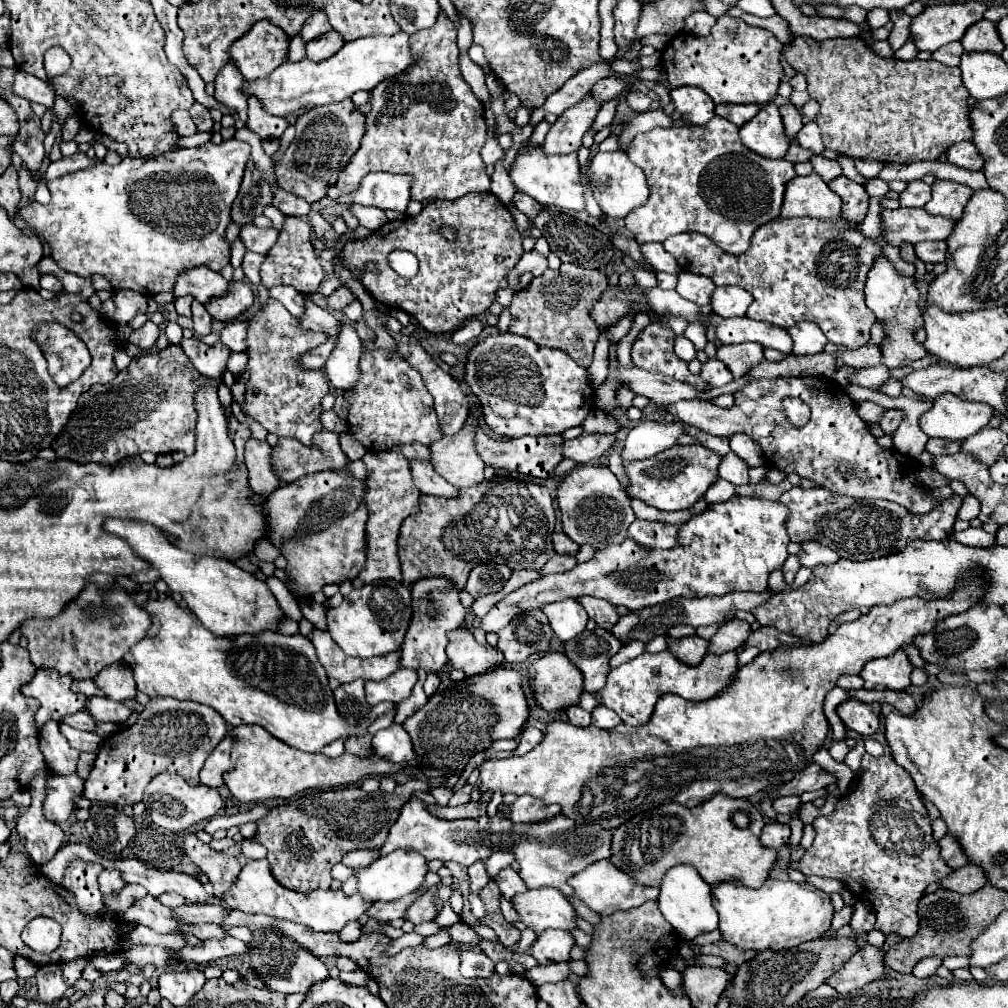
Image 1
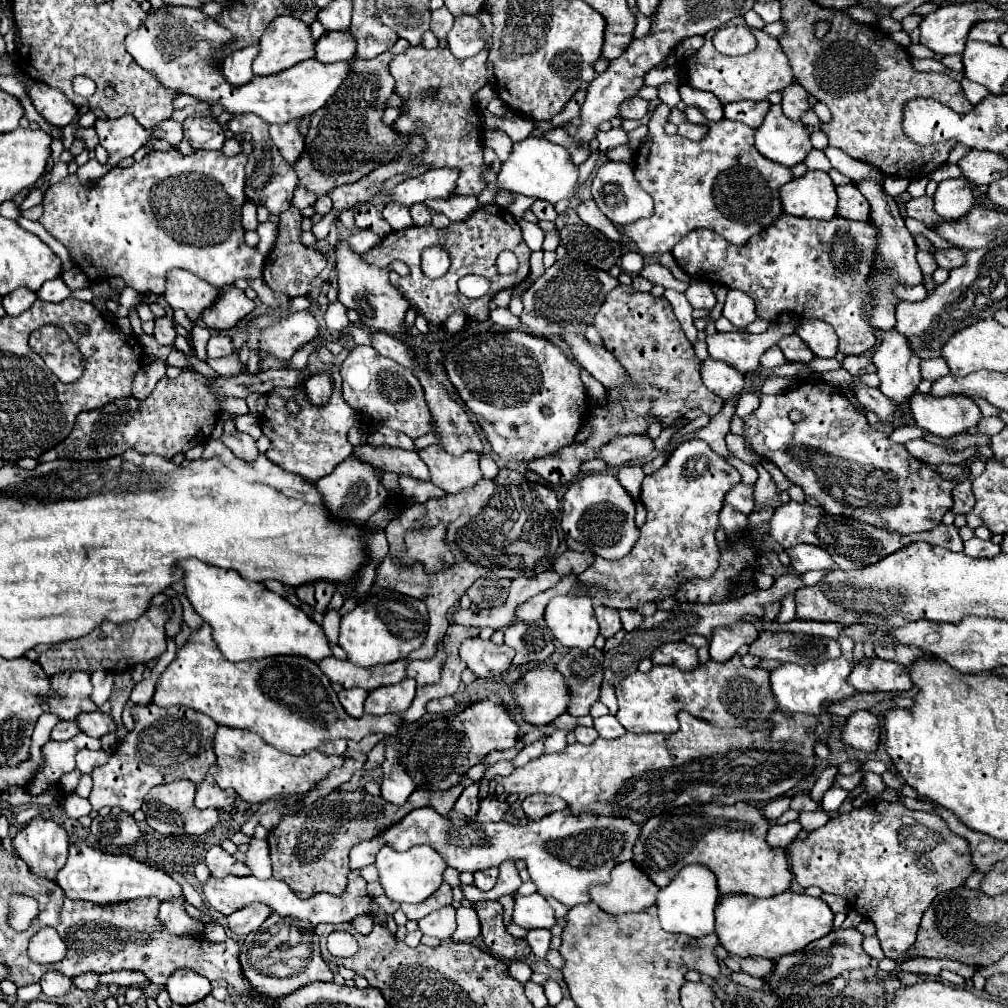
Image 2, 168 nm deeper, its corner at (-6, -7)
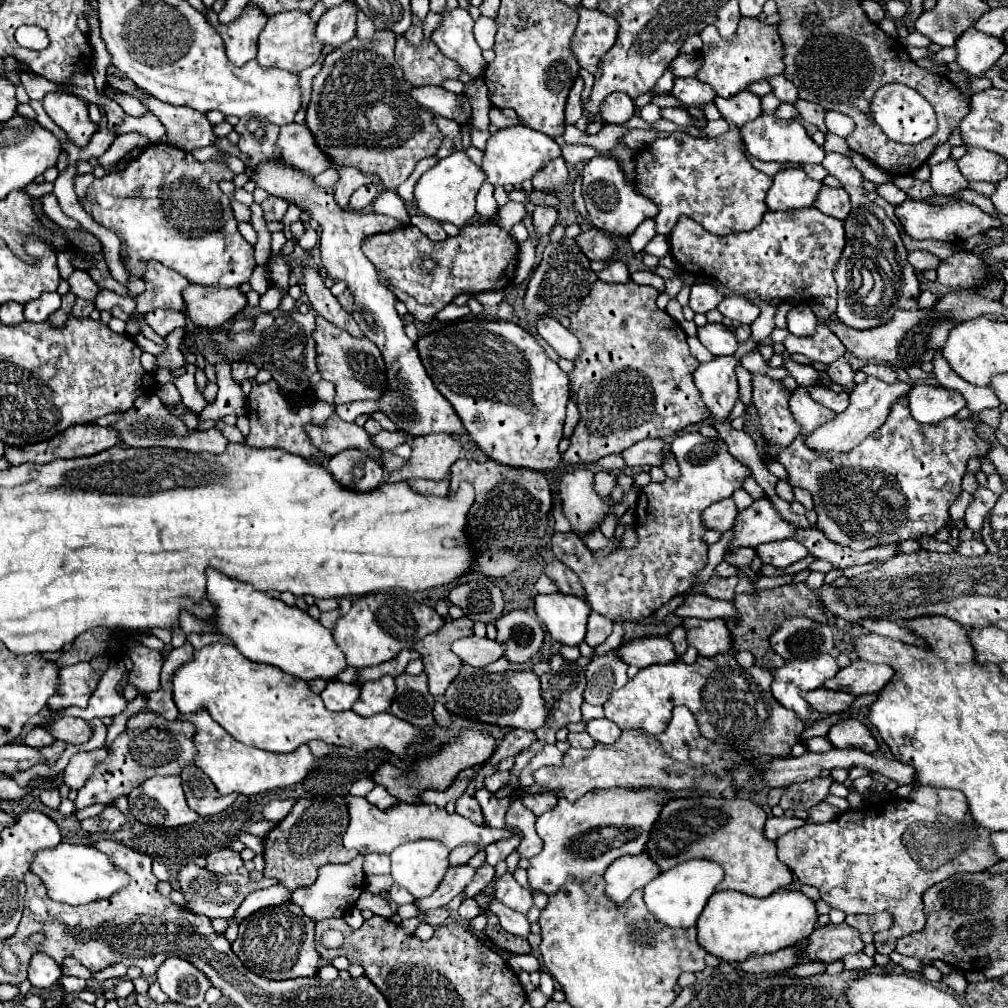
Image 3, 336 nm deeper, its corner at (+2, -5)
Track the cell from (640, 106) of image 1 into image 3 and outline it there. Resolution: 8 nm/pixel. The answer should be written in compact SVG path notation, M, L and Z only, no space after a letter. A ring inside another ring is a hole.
M623 92L607 96L605 102L601 104L601 116L609 124L625 124L633 114L635 114L633 100Z

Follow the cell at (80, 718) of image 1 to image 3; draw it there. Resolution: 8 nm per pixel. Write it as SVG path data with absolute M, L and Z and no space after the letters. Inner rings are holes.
M35 726L35 728L29 730L27 736L25 736L25 744L31 746L31 748L49 746L51 742L55 742L55 738L51 736L51 732L49 732L45 726Z

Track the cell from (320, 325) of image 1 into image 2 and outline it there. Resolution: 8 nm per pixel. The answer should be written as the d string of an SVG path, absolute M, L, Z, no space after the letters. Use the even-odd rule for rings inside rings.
M311 312L285 314L279 322L265 328L259 338L259 358L289 360L295 350L319 334L319 322Z

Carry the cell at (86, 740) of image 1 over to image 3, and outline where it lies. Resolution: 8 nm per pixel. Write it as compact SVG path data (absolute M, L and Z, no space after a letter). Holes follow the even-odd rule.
M99 748L99 750L93 750L93 752L75 752L71 756L67 768L63 770L63 782L69 788L79 790L87 782L93 766L99 760L105 760L105 756L107 756L107 750L105 748Z

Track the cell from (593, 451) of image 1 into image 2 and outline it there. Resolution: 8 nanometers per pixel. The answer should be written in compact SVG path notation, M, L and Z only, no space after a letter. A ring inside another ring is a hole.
M625 436L603 446L601 460L605 460L609 466L623 466L647 458L653 450L655 446L649 436Z

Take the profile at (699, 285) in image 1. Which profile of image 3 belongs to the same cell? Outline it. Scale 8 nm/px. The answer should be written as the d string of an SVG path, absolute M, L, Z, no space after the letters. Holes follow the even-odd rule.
M703 282L703 284L693 284L691 286L691 298L689 298L689 306L693 312L709 312L713 308L717 308L717 304L723 300L723 296L715 290L713 284Z

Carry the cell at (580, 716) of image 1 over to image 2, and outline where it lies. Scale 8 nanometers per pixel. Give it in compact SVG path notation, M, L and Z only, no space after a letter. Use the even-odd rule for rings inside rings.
M577 726L573 732L575 732L579 744L591 744L591 742L595 742L597 736L599 736L599 734L595 732L595 728L585 728L585 726Z

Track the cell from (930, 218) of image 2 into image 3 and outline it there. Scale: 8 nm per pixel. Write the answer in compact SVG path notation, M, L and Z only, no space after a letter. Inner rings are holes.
M907 200L895 208L895 216L903 224L905 232L915 240L943 240L943 242L965 242L967 238L981 234L989 228L1001 226L999 220L985 214L981 208L969 202L949 202L945 206L931 206L917 200Z

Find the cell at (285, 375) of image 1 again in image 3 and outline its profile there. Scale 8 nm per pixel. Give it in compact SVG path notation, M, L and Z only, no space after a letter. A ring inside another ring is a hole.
M321 379L312 388L312 392L316 399L334 404L335 386L331 382Z

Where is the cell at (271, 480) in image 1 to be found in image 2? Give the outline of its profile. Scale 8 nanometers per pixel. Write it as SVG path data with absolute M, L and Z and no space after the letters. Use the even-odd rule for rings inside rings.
M243 432L223 434L223 436L219 436L219 440L221 440L227 448L231 448L231 452L233 452L237 458L241 458L241 460L245 460L245 462L255 460L255 458L259 456L259 450L257 450L257 446L255 446L255 440L253 440L249 434L243 434Z

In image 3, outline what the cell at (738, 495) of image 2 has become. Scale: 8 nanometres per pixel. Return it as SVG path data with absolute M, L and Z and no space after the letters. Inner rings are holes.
M733 498L719 500L719 502L711 504L703 512L703 524L705 524L705 528L719 530L719 532L729 530L733 526L735 518L737 518L737 506L735 506L735 500Z

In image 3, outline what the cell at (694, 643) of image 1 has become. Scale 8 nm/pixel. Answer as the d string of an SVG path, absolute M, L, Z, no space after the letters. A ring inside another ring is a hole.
M635 638L629 644L623 644L619 656L633 666L645 668L651 664L671 664L677 660L677 654L669 638Z

